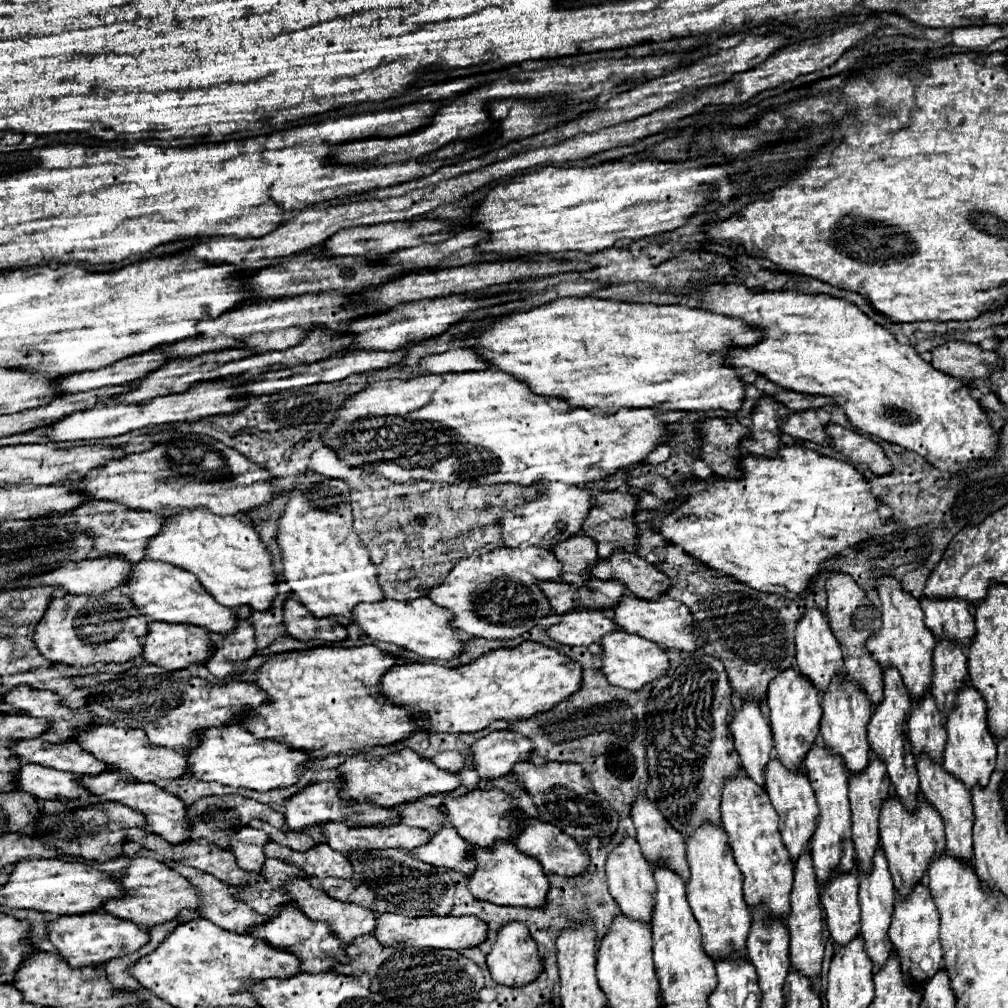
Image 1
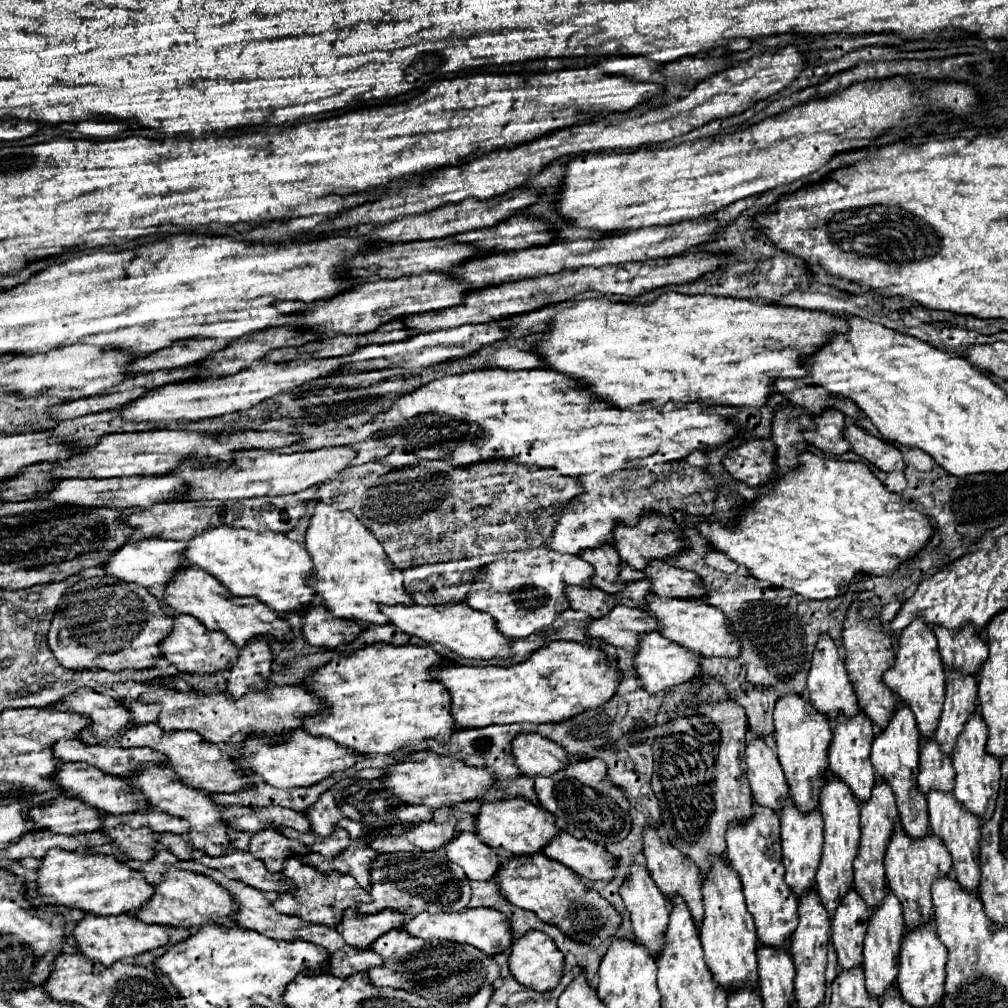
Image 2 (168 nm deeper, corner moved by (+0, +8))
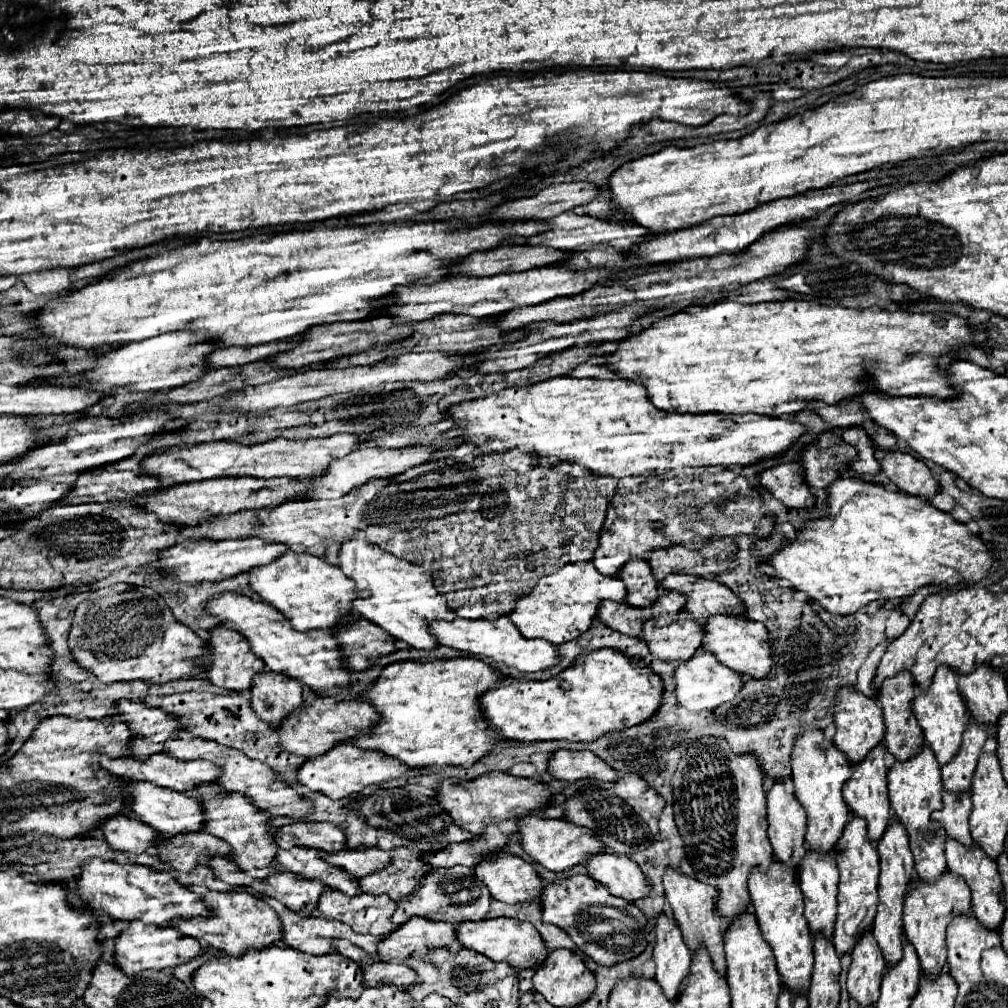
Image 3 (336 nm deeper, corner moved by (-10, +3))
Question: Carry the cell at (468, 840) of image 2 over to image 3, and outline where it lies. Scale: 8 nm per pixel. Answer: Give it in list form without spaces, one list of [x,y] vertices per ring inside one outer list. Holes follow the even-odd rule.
[[[510,853],[486,857],[476,867],[476,877],[490,889],[494,899],[510,905],[536,901],[542,897],[544,889],[536,869]]]

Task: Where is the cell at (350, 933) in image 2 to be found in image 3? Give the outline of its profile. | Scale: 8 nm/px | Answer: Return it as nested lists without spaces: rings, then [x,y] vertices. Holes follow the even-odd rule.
[[[412,917],[378,943],[378,959],[386,963],[402,963],[408,957],[424,959],[434,947],[444,947],[456,955],[462,951],[456,929],[458,925],[454,923],[438,923],[424,917]]]

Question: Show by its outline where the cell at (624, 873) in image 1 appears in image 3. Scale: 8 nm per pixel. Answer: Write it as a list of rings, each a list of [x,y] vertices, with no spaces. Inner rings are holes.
[[[660,915],[654,925],[656,947],[654,947],[654,963],[656,963],[656,981],[664,989],[664,995],[670,1001],[676,1001],[680,993],[680,983],[690,971],[692,953],[686,947],[682,933],[674,919]]]

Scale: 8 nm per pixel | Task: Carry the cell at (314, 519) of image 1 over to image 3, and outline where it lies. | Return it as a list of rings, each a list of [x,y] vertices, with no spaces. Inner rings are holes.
[[[358,533],[354,539],[346,541],[340,549],[340,569],[354,579],[356,599],[352,603],[354,613],[380,625],[392,637],[412,645],[414,649],[432,651],[440,643],[430,633],[428,625],[432,621],[454,621],[454,611],[446,605],[446,599],[436,591],[434,581],[420,565],[400,561],[394,555],[370,545],[364,539],[364,533]]]

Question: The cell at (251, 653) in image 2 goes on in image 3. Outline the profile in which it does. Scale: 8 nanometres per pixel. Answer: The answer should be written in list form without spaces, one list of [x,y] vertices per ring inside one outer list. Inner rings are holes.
[[[258,673],[252,687],[252,709],[268,725],[282,725],[282,717],[304,705],[302,685],[282,673]]]

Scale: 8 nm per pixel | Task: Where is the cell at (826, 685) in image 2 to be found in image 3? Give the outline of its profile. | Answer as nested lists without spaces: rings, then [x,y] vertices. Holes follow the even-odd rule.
[[[852,687],[840,689],[834,705],[834,723],[836,723],[836,735],[834,735],[834,745],[846,753],[850,763],[862,761],[874,745],[880,745],[884,741],[884,721],[882,721],[882,709],[878,701],[862,695],[860,691]]]

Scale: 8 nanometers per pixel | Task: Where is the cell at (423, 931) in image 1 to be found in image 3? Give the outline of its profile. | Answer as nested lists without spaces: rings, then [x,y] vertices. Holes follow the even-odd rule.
[[[484,919],[484,921],[466,921],[458,925],[458,939],[464,947],[474,949],[486,955],[492,961],[506,961],[516,969],[534,969],[544,963],[548,957],[548,947],[544,945],[540,933],[530,923],[522,923],[518,919]]]

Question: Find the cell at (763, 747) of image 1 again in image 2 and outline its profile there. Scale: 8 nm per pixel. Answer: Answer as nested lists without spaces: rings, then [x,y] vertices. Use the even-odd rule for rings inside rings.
[[[756,736],[752,742],[746,744],[744,760],[748,766],[746,772],[754,800],[778,812],[784,798],[788,796],[788,784],[776,752],[766,744],[764,738]]]

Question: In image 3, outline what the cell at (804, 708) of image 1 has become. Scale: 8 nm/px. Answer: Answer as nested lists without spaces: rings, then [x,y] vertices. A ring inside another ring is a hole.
[[[804,731],[798,735],[794,751],[792,751],[792,781],[794,795],[800,799],[800,805],[808,817],[806,841],[816,853],[832,853],[836,849],[838,839],[850,819],[850,809],[842,799],[842,785],[848,781],[852,769],[850,761],[842,751],[838,751],[832,743],[824,739],[822,731]]]

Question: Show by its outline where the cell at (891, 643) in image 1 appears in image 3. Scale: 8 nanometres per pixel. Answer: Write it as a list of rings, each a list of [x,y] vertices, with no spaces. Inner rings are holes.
[[[938,667],[932,685],[928,689],[918,689],[914,699],[914,713],[916,719],[924,731],[926,745],[934,749],[934,757],[938,757],[940,765],[946,765],[952,761],[954,753],[958,753],[962,743],[962,729],[966,727],[966,721],[970,721],[970,713],[966,709],[966,703],[962,701],[962,695],[958,693],[958,677],[948,667]]]

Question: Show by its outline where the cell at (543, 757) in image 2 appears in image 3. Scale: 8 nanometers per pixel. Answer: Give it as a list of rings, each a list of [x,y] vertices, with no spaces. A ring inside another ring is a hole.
[[[558,751],[548,763],[550,775],[562,781],[578,779],[598,779],[598,781],[618,781],[616,771],[590,751]]]

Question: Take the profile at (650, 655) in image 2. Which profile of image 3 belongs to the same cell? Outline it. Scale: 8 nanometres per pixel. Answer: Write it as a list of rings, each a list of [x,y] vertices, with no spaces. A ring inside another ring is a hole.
[[[703,648],[696,651],[696,655],[690,661],[682,661],[674,673],[676,677],[676,695],[682,707],[690,711],[702,711],[702,709],[716,709],[728,701],[732,701],[738,691],[742,689],[744,681],[738,671],[732,671],[730,667],[722,665],[712,653]]]

